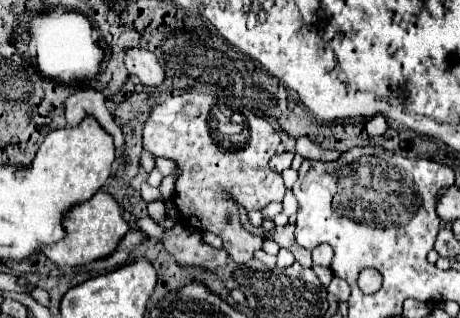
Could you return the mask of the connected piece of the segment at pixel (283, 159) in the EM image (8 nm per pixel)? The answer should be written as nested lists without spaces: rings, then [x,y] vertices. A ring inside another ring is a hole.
[[[292,152],[276,154],[276,156],[272,156],[272,160],[270,160],[270,168],[272,168],[272,170],[276,170],[276,172],[282,172],[282,170],[290,168],[292,158],[294,158],[294,154],[292,154]]]

